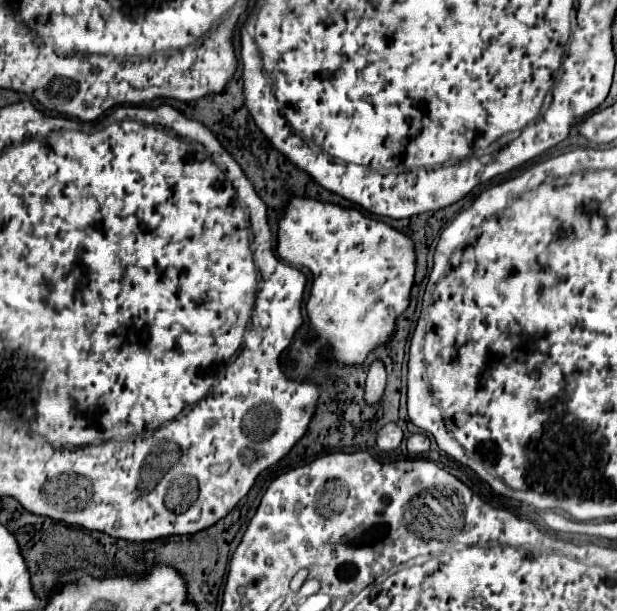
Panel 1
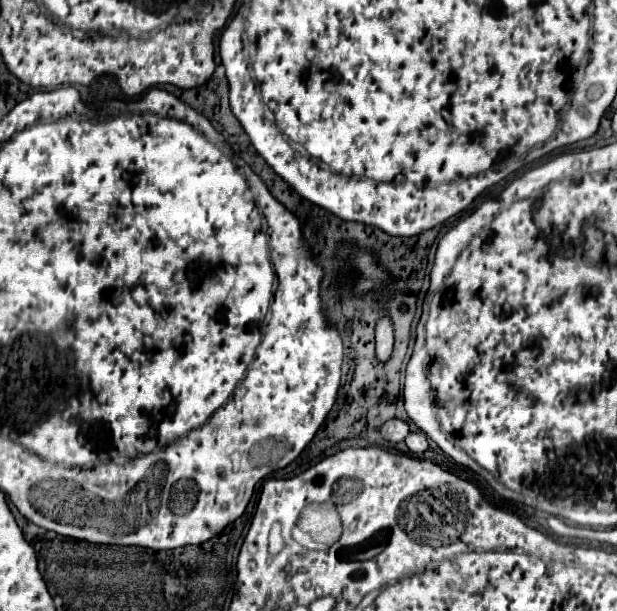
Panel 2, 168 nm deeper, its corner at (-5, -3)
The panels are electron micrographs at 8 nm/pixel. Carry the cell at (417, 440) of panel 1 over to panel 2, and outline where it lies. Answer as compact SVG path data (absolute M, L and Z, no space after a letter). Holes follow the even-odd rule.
M408 434L406 436L406 446L410 448L412 454L420 456L428 450L428 438L424 434Z

